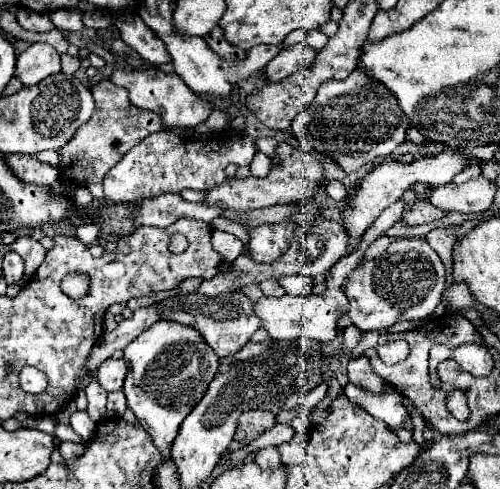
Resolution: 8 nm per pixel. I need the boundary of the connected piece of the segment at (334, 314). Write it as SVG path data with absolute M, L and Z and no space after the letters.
M362 241L358 245L358 249L354 253L350 253L348 257L340 259L340 263L336 263L332 267L332 271L328 271L326 277L326 291L322 295L308 295L308 297L294 297L294 295L284 295L284 297L264 297L258 299L254 305L256 315L262 319L264 329L268 331L268 335L272 339L296 339L296 337L312 337L318 341L332 341L338 333L338 321L344 313L348 313L348 299L342 293L340 285L344 283L344 277L348 277L348 273L360 263L360 259L364 257L366 251L366 243Z

